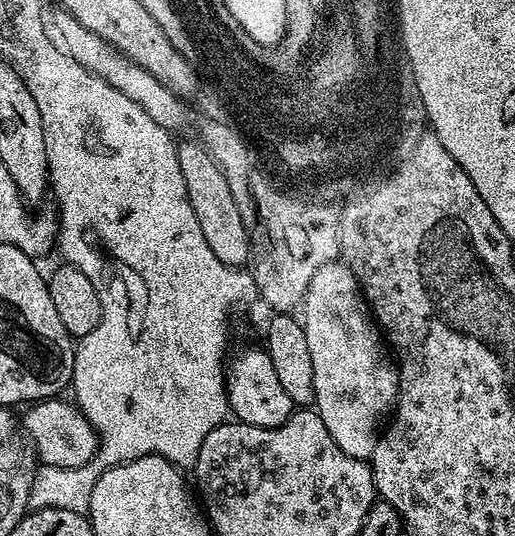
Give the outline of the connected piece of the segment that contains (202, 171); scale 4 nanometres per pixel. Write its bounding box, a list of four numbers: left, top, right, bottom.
[177,142,251,268]

